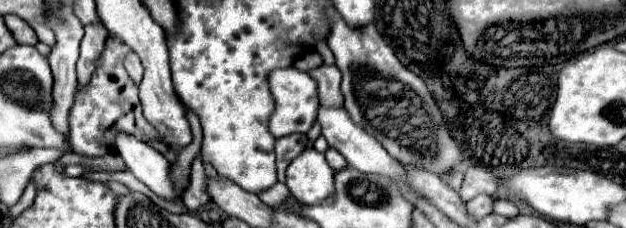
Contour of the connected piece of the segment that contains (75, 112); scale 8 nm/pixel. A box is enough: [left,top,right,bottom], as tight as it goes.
[70,36,160,156]

